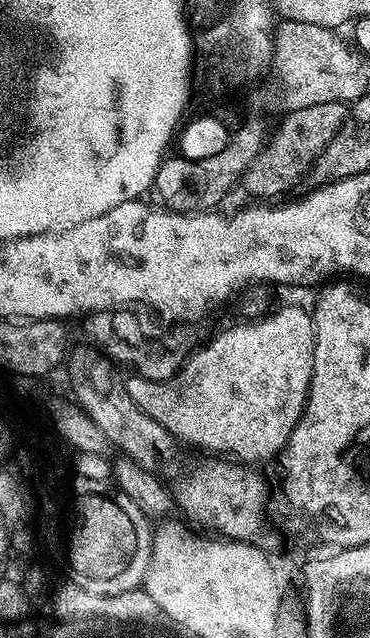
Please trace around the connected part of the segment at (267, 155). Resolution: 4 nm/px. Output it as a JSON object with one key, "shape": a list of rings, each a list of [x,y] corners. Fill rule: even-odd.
{"shape":[[[341,100],[320,102],[320,106],[308,106],[299,112],[289,113],[285,118],[282,133],[275,140],[273,137],[259,162],[245,175],[244,185],[252,195],[262,196],[258,198],[285,197],[282,195],[292,191],[306,175],[307,179],[326,147],[347,127],[348,108]]]}

